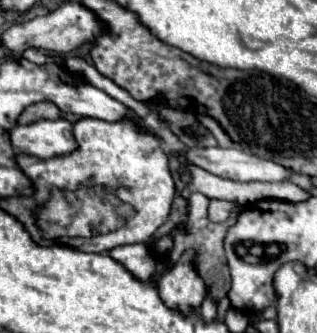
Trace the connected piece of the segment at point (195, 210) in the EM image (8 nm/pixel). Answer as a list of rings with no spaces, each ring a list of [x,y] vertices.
[[[190,194],[188,198],[188,206],[186,206],[186,220],[184,220],[184,228],[178,228],[172,238],[174,238],[174,246],[170,250],[170,262],[176,262],[180,258],[180,254],[186,250],[186,248],[194,248],[198,252],[196,256],[196,270],[200,272],[200,276],[204,278],[206,286],[208,286],[208,294],[216,300],[224,298],[230,290],[230,270],[228,270],[228,262],[226,262],[226,252],[224,252],[224,238],[226,238],[226,232],[235,224],[237,218],[242,211],[242,207],[237,206],[233,209],[229,215],[229,218],[220,224],[210,222],[208,220],[208,198],[204,194]]]

